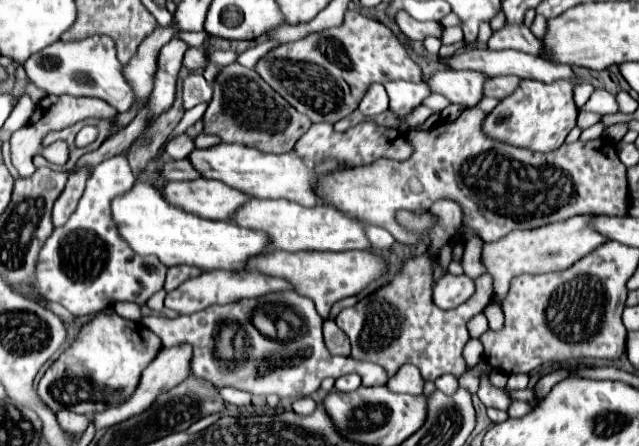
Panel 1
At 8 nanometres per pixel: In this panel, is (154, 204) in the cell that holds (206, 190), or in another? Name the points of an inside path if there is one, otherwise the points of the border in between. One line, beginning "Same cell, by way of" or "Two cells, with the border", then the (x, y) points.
Two cells, with the border (159, 189), (159, 192), (163, 194), (163, 198), (171, 206), (177, 206), (186, 213), (196, 214), (204, 219), (230, 220)

